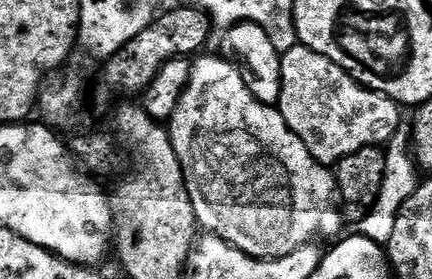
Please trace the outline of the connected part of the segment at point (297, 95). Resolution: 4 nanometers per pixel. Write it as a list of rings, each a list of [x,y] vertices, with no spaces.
[[[294,45],[290,51],[281,56],[280,60],[282,60],[282,77],[280,76],[280,82],[277,84],[276,109],[282,114],[288,129],[305,145],[313,159],[322,165],[322,155],[330,155],[330,165],[335,165],[342,158],[364,149],[364,139],[356,135],[358,123],[352,123],[354,127],[346,133],[346,127],[340,125],[342,121],[336,121],[336,117],[334,119],[314,117],[314,113],[308,111],[308,107],[316,103],[314,87],[318,77],[332,70],[334,62],[327,59],[325,55],[318,55],[301,45]]]

